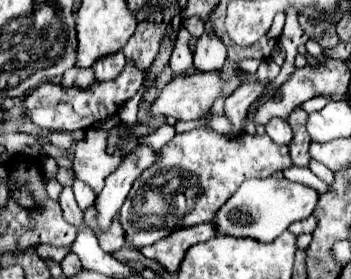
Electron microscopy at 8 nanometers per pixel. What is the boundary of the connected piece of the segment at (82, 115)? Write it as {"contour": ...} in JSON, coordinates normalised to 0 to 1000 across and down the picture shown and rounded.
{"contour":[[[365,222],[336,280],[308,294],[268,294],[256,315],[182,315],[177,301],[125,294],[97,330],[85,330],[68,351],[68,394],[91,423],[91,437],[114,459],[137,459],[154,473],[217,473],[245,466],[285,430],[308,430],[342,401],[348,373],[370,358],[382,337],[393,337],[399,308],[410,294],[410,251],[399,251],[382,222]]]}

